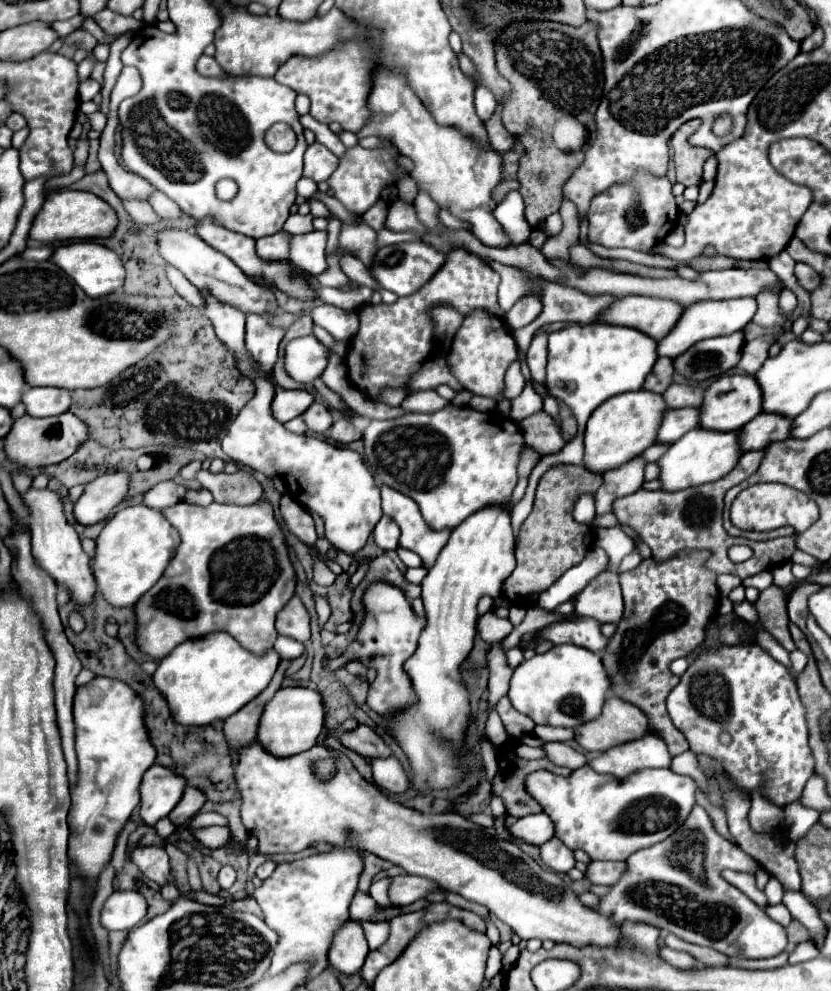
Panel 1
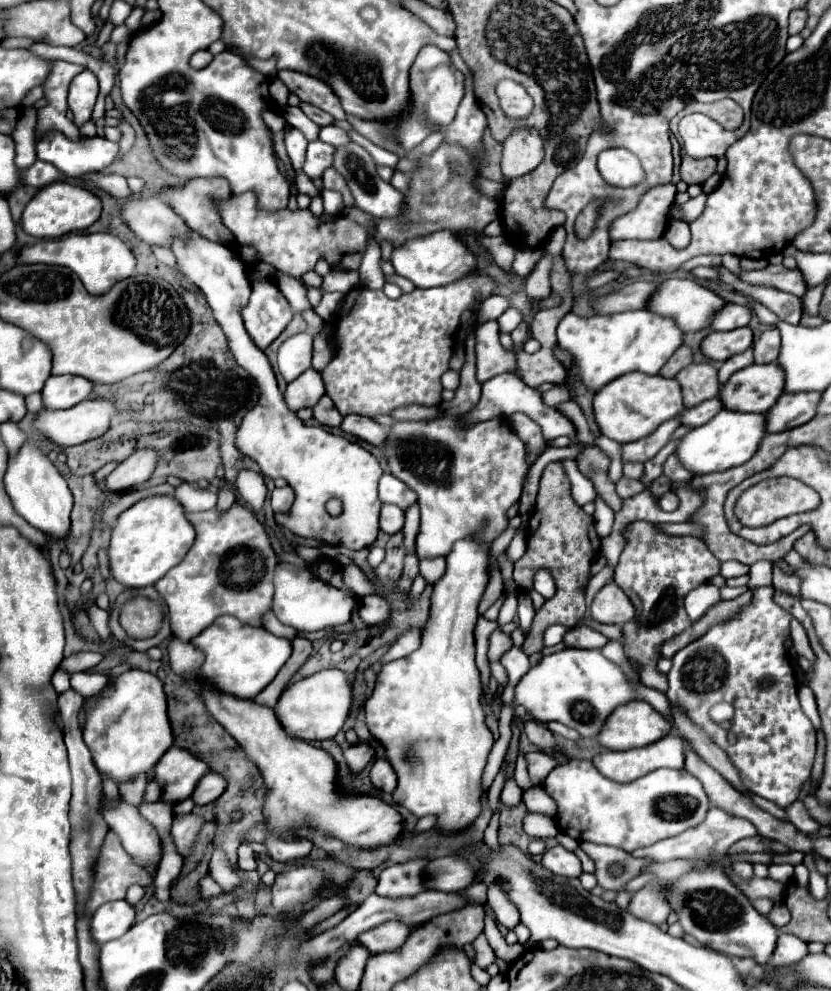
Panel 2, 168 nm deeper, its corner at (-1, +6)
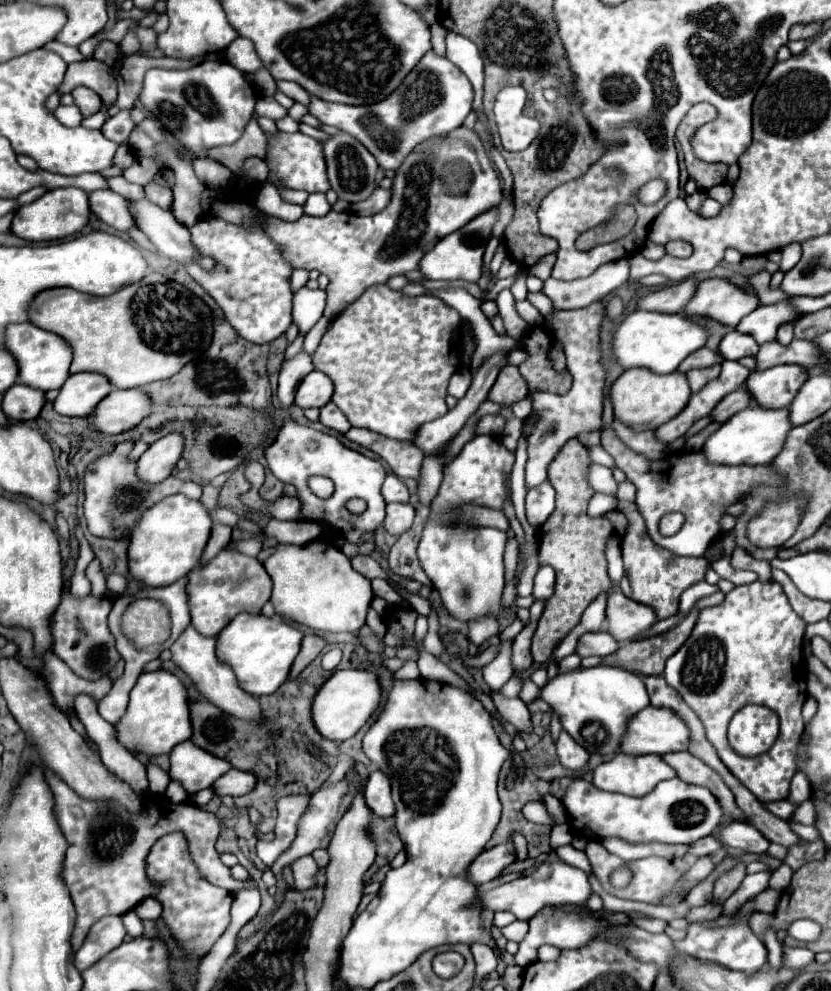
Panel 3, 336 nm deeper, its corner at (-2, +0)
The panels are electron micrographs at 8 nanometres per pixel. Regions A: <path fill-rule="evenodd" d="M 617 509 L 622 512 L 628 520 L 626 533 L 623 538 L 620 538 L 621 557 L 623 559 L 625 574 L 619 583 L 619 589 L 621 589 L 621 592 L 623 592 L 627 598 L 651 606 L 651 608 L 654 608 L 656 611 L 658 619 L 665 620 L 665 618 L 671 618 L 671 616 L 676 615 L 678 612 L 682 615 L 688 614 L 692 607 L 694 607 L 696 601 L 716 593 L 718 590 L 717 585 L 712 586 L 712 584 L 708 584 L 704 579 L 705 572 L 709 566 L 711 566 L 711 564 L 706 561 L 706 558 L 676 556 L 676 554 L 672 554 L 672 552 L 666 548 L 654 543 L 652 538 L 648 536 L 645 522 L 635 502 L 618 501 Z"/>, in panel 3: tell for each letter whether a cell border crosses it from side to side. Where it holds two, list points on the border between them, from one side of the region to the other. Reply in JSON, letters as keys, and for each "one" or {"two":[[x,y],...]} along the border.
{"A":{"two":[[704,580],[700,579],[693,583],[680,596],[678,601],[679,611]]}}

